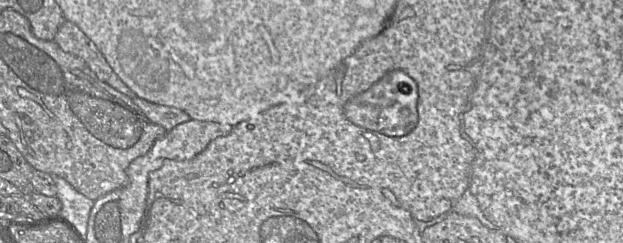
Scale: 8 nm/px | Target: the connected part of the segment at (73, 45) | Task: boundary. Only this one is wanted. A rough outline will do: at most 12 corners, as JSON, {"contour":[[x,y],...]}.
{"contour":[[63,21],[53,40],[81,58],[98,79],[137,97],[76,24]]}

